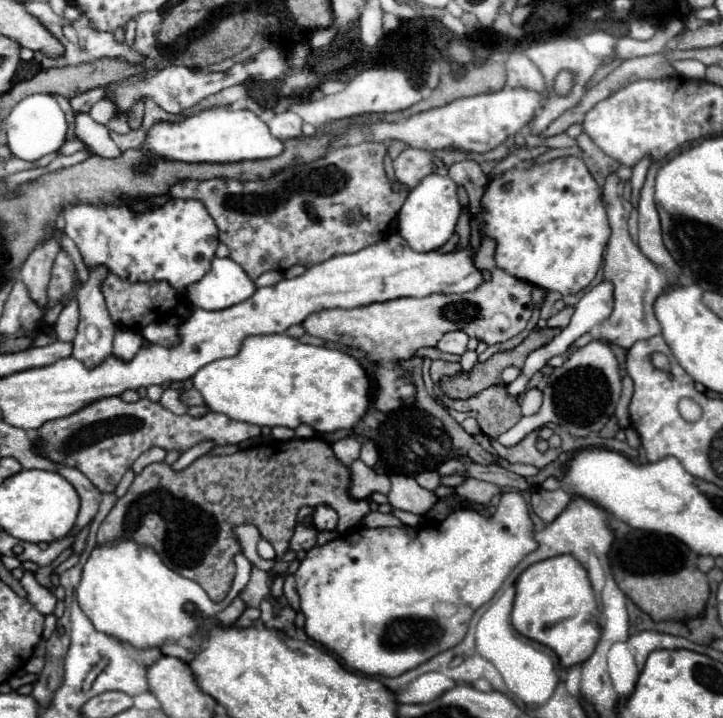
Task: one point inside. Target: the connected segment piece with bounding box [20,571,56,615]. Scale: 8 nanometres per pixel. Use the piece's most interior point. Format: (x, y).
(42, 598)

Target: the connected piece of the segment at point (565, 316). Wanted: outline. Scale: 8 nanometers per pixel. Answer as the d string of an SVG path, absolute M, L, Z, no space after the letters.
M564 307L562 311L558 311L548 319L548 327L566 327L566 323L570 323L570 317L572 317L572 307Z

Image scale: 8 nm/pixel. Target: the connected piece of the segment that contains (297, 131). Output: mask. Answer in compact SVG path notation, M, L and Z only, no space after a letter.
M284 111L280 115L276 115L268 127L270 127L270 133L278 139L292 139L292 137L302 137L302 117L292 113L292 111Z

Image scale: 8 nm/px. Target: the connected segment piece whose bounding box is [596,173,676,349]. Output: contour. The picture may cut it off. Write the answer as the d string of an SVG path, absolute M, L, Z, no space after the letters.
M610 173L602 187L602 195L604 195L610 227L612 227L608 249L604 253L604 279L614 283L616 303L614 303L614 311L612 311L610 319L600 323L596 333L600 339L604 339L608 343L630 349L636 341L650 339L660 333L660 323L658 323L658 319L654 319L652 305L654 305L654 299L662 291L666 291L666 287L670 283L676 283L676 281L672 277L668 277L666 273L662 273L662 269L658 269L654 263L650 263L644 257L644 253L638 249L638 245L630 239L628 217L632 211L632 203L622 199L622 187L624 187L624 183L616 177L616 173Z

